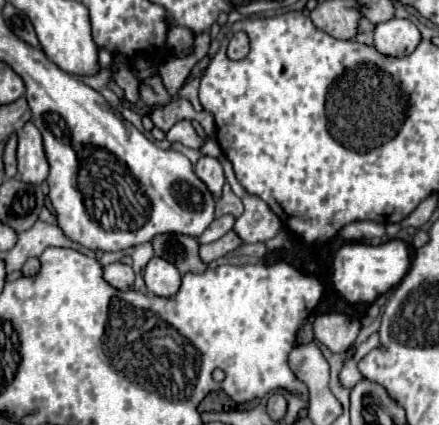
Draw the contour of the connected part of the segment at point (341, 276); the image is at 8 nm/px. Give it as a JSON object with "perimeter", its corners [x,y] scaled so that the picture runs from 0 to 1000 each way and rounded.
{"perimeter":[[[888,565],[866,579],[843,574],[784,574],[756,616],[756,668],[797,715],[847,715],[861,696],[897,678],[934,631],[929,579],[916,565]]]}

